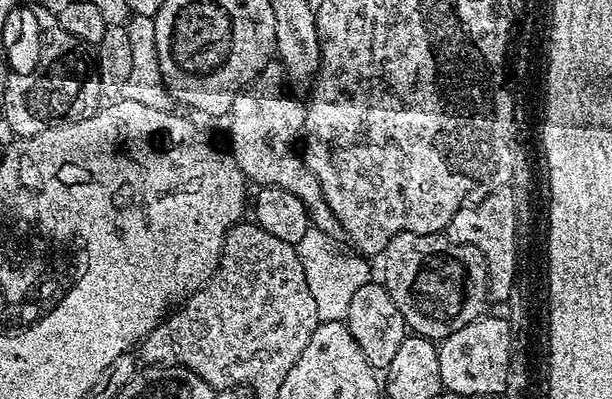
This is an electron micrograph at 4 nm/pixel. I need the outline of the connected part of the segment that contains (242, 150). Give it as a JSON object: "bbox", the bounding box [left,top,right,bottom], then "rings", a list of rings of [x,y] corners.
{"bbox":[230,60,338,236],"rings":[[[273,60],[266,64],[266,68],[262,68],[262,72],[251,86],[241,90],[230,111],[230,153],[249,183],[256,182],[257,187],[277,186],[286,188],[286,192],[294,192],[294,196],[298,196],[298,200],[302,200],[304,207],[308,209],[311,225],[325,230],[332,236],[335,235],[335,230],[338,230],[336,217],[326,204],[322,188],[314,172],[310,172],[310,168],[304,162],[301,151],[297,147],[296,150],[292,147],[295,142],[297,145],[301,141],[304,133],[306,106],[303,101],[291,98],[284,91],[284,82],[286,83],[286,71],[279,61]]]}

